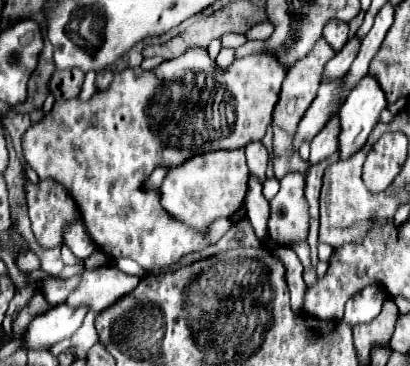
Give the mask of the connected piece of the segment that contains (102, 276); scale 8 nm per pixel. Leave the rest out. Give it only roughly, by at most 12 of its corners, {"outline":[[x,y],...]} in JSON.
{"outline":[[114,265],[86,269],[68,305],[101,312],[140,277]]}

